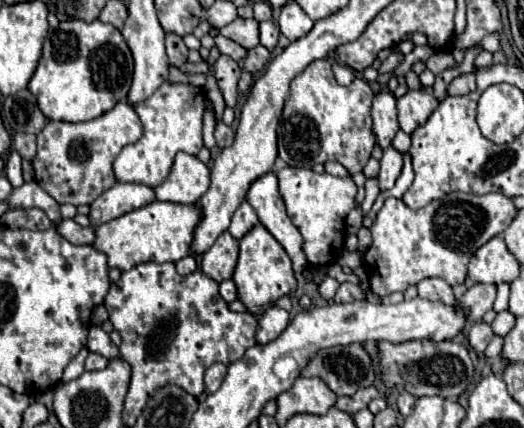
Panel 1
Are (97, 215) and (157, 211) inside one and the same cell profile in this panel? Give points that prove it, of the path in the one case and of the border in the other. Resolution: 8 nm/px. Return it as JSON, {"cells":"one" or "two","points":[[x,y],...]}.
{"cells":"two","points":[[94,227],[115,220],[115,218],[127,214],[127,212],[143,208],[143,206],[151,204],[156,199]]}

